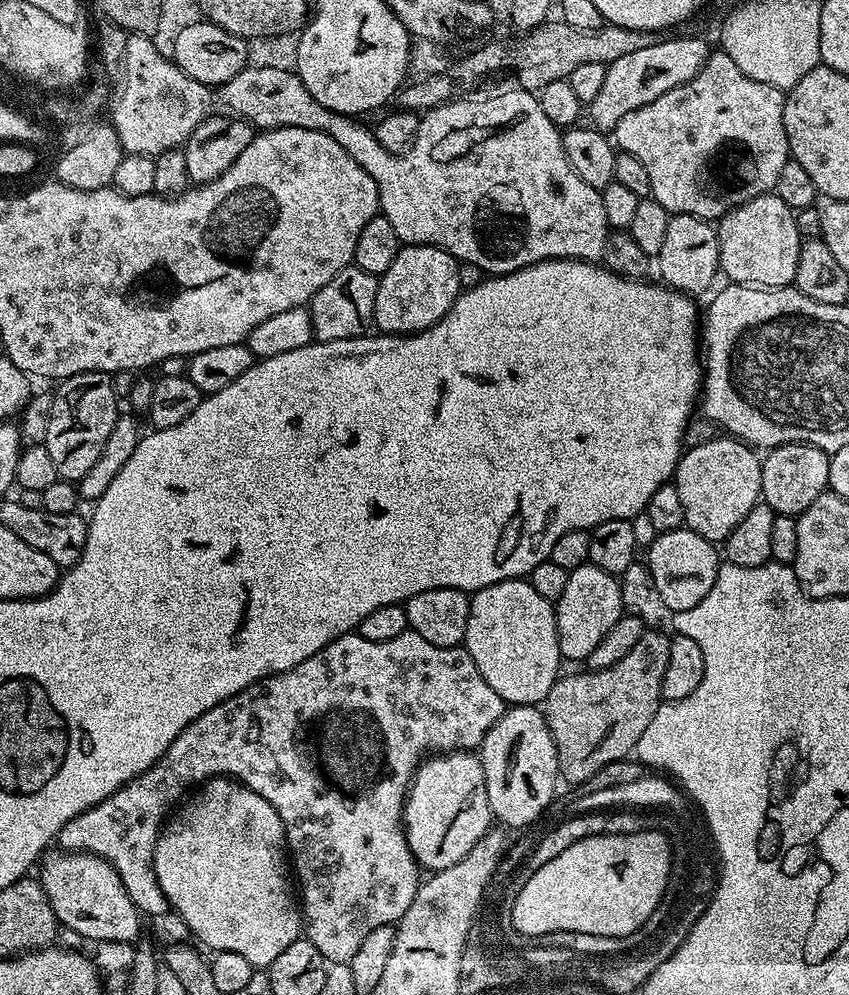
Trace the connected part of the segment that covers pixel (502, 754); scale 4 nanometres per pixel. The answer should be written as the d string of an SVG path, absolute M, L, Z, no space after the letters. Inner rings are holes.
M512 706L490 726L486 738L480 743L478 755L484 767L486 778L486 798L490 802L490 810L497 821L509 824L512 828L524 828L532 824L548 808L548 803L556 796L556 780L560 776L558 754L554 746L554 738L544 720L544 713L536 706Z

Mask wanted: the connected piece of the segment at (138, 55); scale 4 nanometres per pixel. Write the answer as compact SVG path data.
M129 35L125 42L124 85L120 88L120 97L115 97L111 105L112 117L110 123L118 134L121 149L130 156L161 156L166 150L180 148L187 144L192 131L202 123L204 117L213 111L212 92L209 85L190 78L167 55L164 56L156 49L156 40L151 36Z

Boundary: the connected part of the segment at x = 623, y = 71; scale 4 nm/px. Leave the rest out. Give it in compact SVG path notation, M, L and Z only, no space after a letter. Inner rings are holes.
M676 36L673 40L657 39L650 46L642 46L642 50L633 50L610 62L606 65L598 94L586 104L586 116L592 119L589 120L591 127L605 134L611 133L626 114L654 102L654 98L662 98L666 90L690 82L690 78L694 78L707 62L709 51L710 45L696 36Z

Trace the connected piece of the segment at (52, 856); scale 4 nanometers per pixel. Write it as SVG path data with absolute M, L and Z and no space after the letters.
M49 850L39 861L38 872L39 868L39 882L56 919L65 929L68 927L91 942L117 940L132 944L141 939L142 914L134 902L130 902L130 894L126 894L126 886L122 886L122 878L118 878L110 862L92 852L77 854L67 850Z

